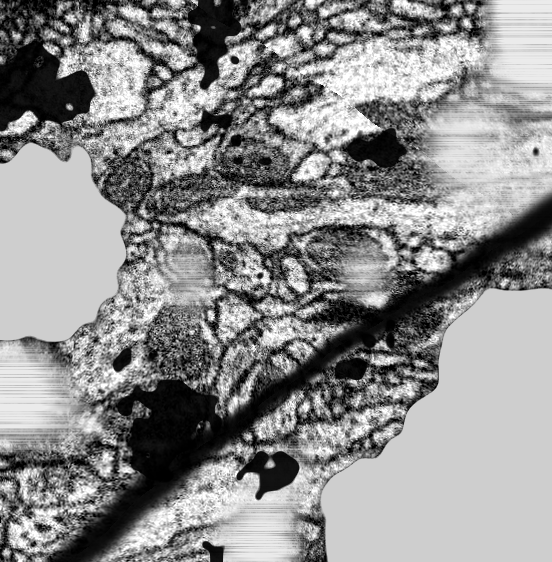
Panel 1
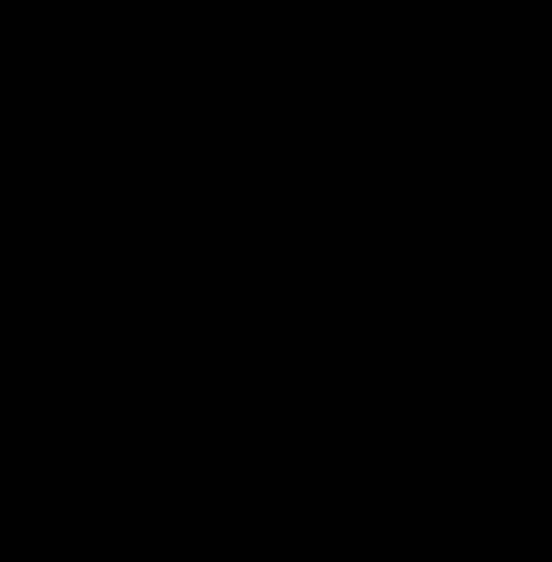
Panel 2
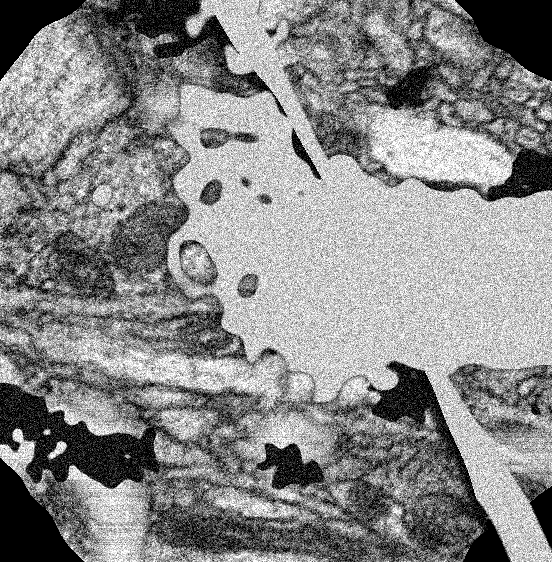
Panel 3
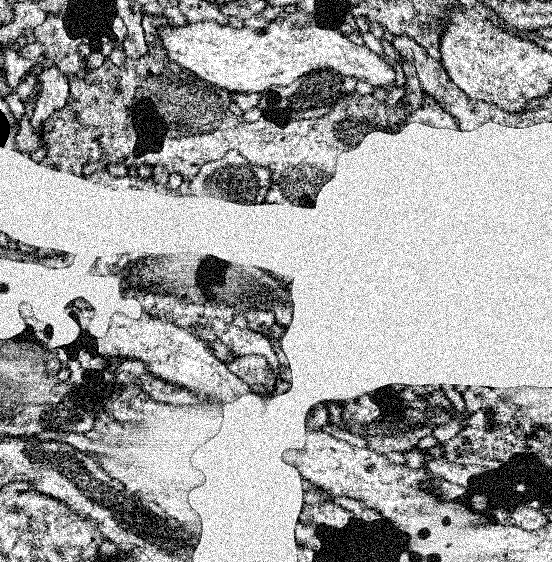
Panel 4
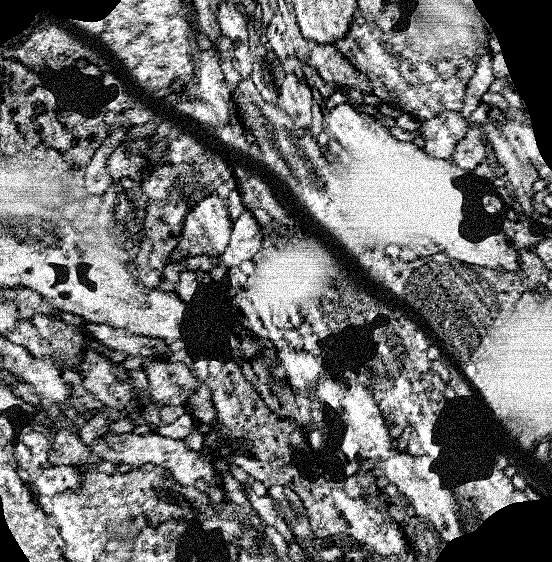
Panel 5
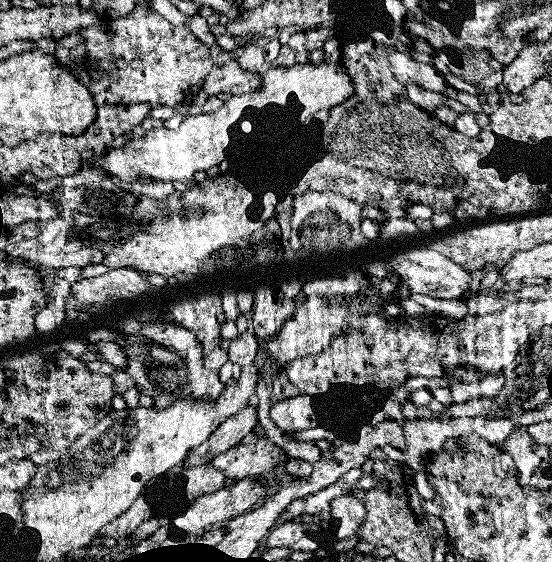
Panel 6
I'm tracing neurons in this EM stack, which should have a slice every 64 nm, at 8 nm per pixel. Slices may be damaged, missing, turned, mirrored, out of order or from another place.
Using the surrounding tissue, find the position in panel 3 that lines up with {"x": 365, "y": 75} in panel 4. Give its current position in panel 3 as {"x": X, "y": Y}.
{"x": 320, "y": 113}

